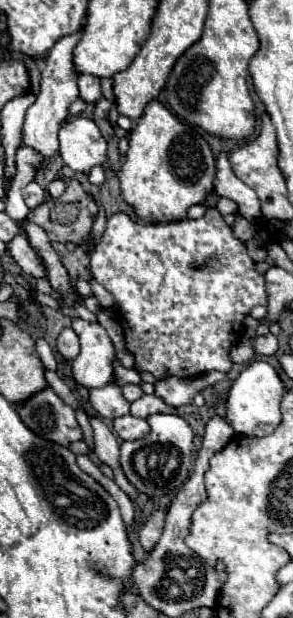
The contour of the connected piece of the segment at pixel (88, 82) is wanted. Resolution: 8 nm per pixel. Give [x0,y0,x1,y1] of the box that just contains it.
[78,76,102,104]

